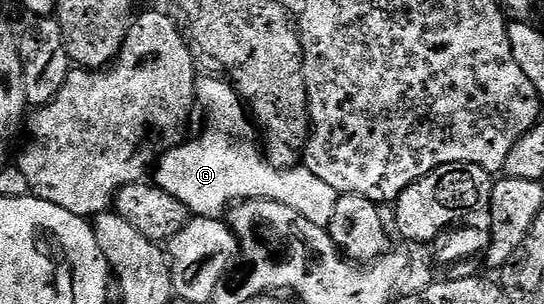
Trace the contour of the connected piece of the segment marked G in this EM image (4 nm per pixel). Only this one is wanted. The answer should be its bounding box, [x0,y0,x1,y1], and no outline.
[153,76,340,227]

